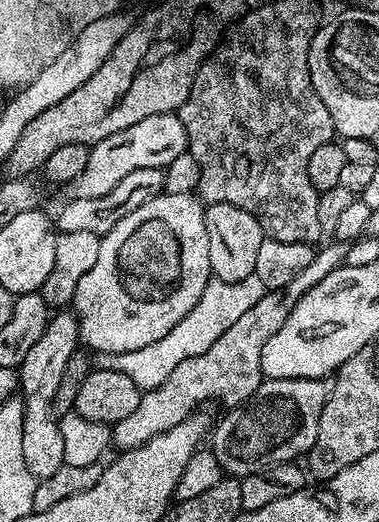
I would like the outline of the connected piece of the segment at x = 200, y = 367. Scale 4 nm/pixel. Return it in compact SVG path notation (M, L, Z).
M337 241L327 243L330 243L327 247L319 246L315 250L314 259L308 269L304 269L304 273L292 277L288 285L262 295L260 301L256 301L256 305L252 305L252 309L248 309L248 313L244 313L244 317L240 317L240 321L236 321L236 325L232 325L232 329L228 329L228 333L224 333L224 337L220 337L216 345L212 345L212 349L208 349L200 357L182 361L172 371L172 377L164 381L164 385L145 392L140 405L136 405L136 413L128 413L124 421L113 424L113 446L118 447L119 452L136 449L152 441L157 435L168 433L170 429L180 425L201 408L198 407L201 403L206 403L209 399L219 399L220 402L227 403L225 406L230 409L247 403L264 382L262 354L264 345L268 345L268 337L272 337L272 333L279 331L280 325L288 321L288 313L296 309L296 301L300 301L302 295L308 293L308 289L324 281L328 273L346 262L350 244Z

